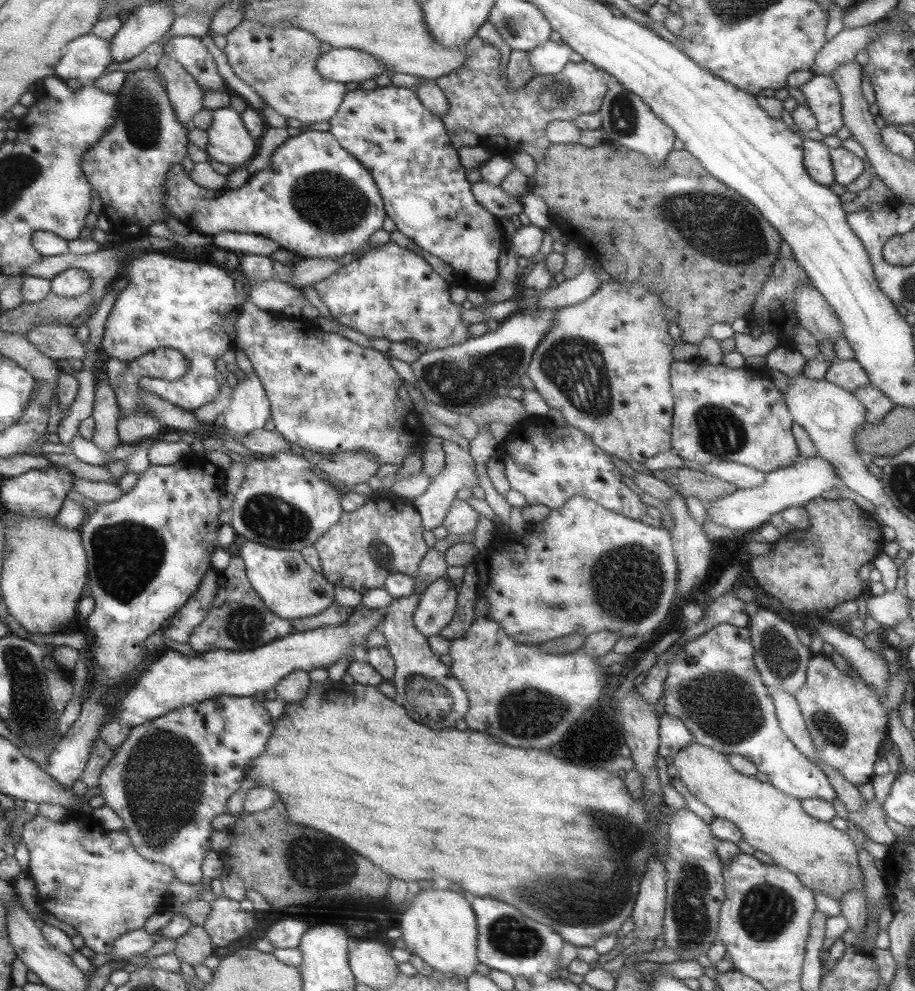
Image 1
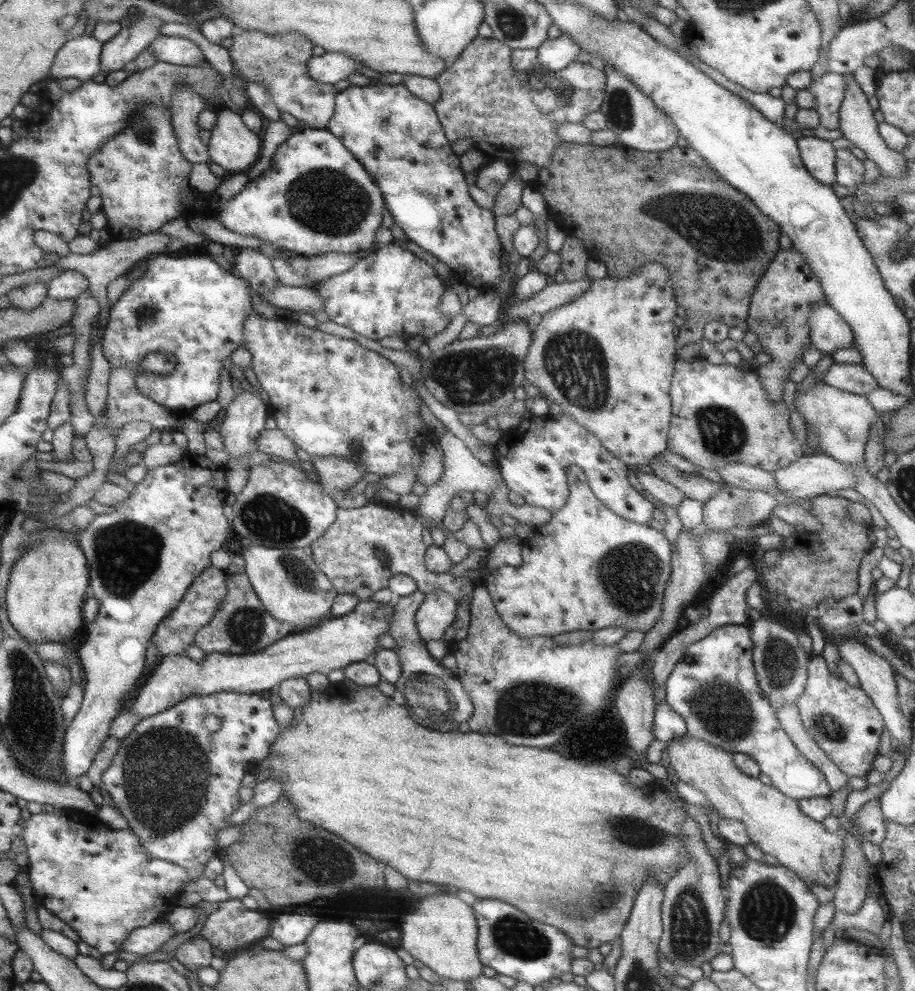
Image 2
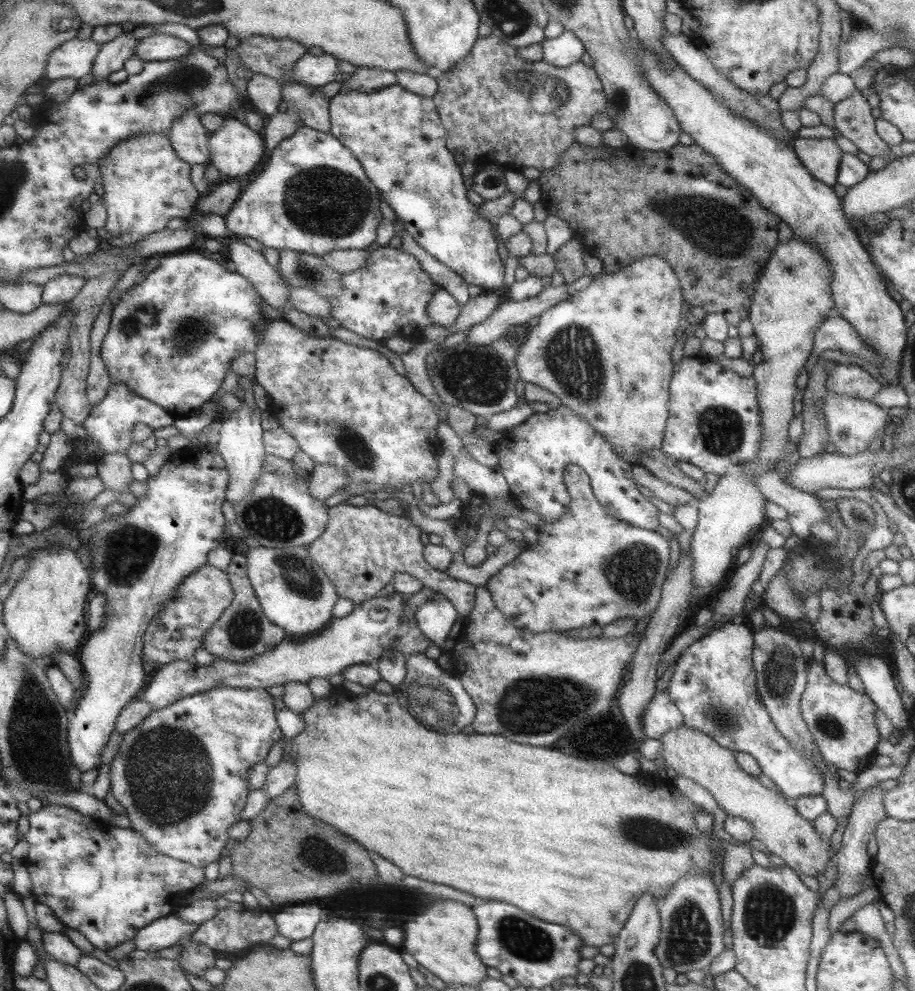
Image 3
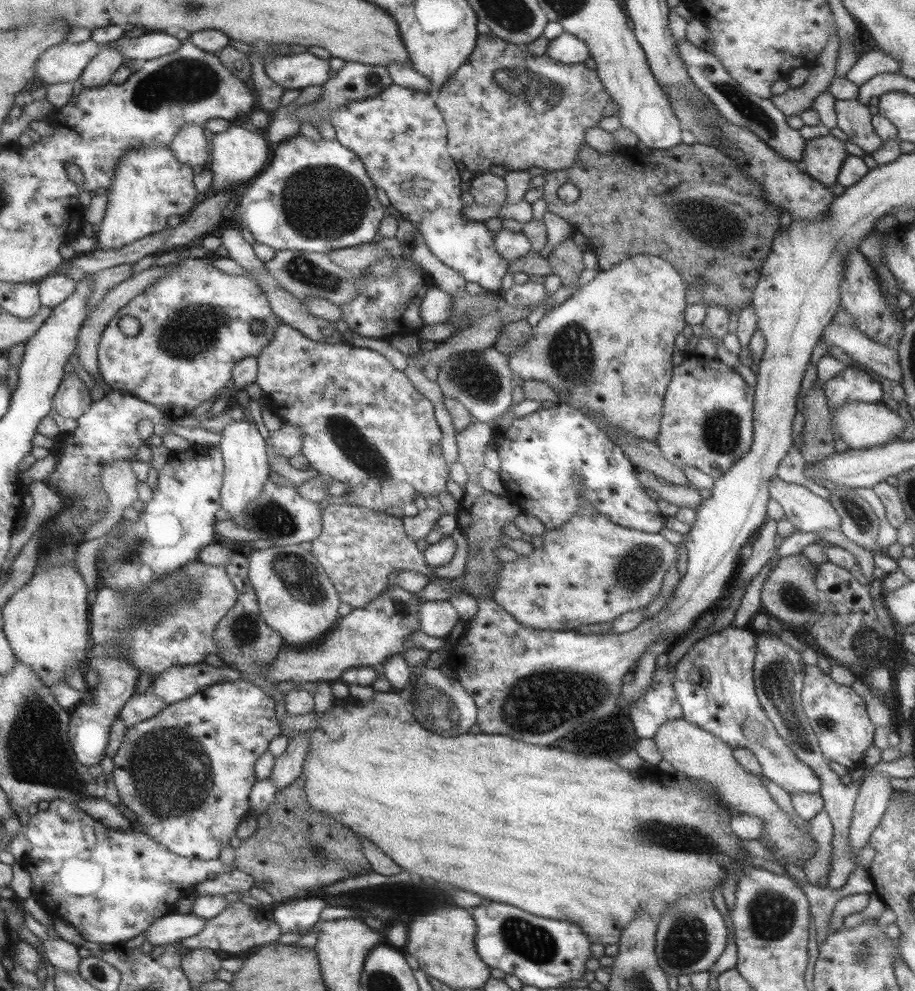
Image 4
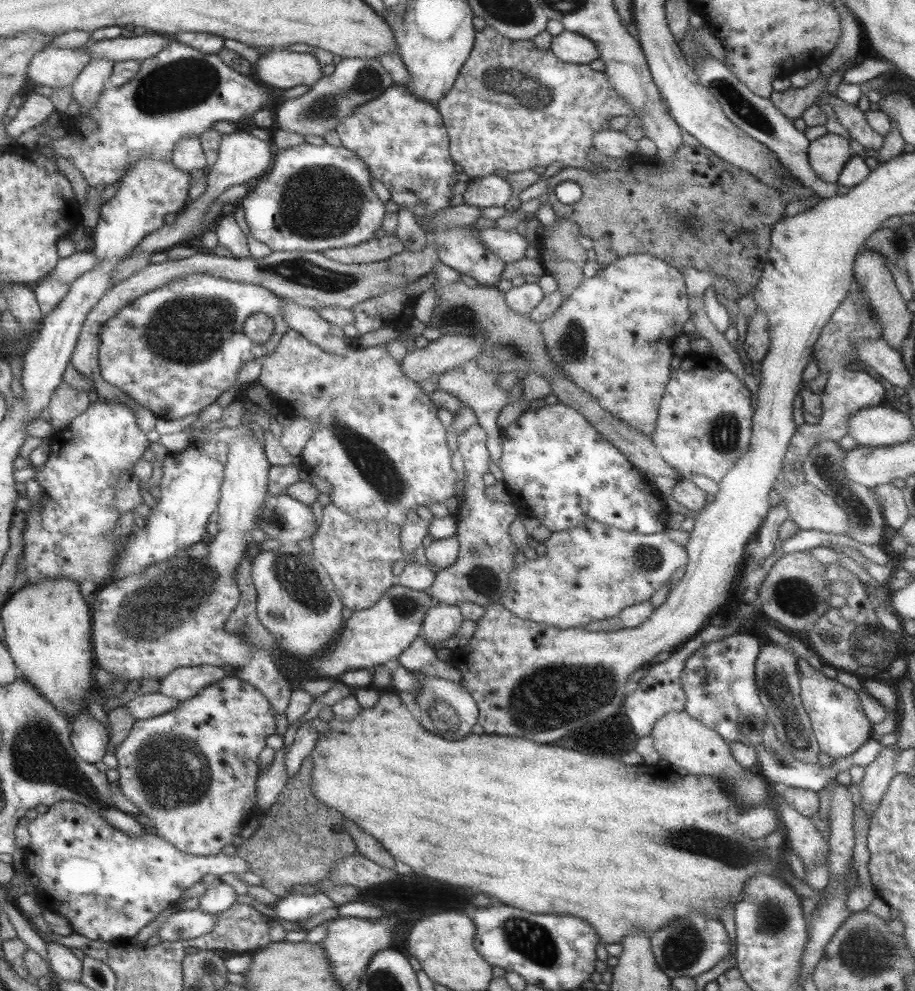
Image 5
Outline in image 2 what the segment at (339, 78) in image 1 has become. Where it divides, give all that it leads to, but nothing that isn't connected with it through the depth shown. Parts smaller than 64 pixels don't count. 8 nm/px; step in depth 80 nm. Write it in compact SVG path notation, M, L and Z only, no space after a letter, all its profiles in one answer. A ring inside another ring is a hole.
M324 52L306 62L307 76L321 84L331 84L355 74L360 64L344 52Z

